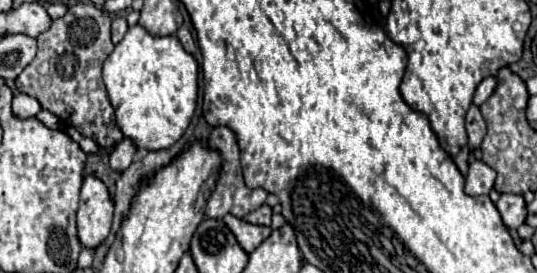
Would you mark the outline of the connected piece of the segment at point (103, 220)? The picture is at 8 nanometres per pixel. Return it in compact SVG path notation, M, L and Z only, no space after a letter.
M87 176L81 188L81 200L77 210L77 232L83 248L97 250L101 242L109 236L113 220L113 202L109 198L107 186L95 178Z

